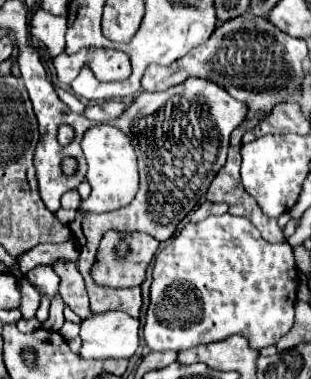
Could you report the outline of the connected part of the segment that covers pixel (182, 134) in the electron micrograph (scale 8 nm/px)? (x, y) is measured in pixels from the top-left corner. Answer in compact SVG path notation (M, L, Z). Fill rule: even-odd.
M189 78L165 92L143 92L133 104L113 120L113 126L125 132L137 152L141 188L135 200L107 214L95 214L91 228L83 228L85 244L81 246L79 272L85 278L87 294L93 312L123 310L135 318L141 312L141 288L105 288L97 286L91 278L93 264L97 260L99 240L107 230L115 232L147 232L155 240L165 242L177 230L177 224L203 200L211 180L223 168L227 160L229 134L245 120L247 104L231 98L215 82L201 78ZM189 124L193 134L189 134Z

